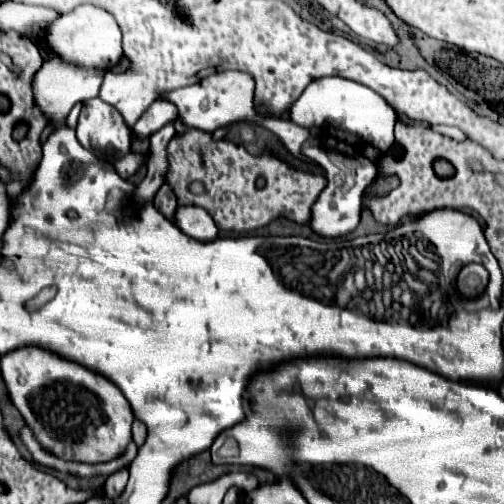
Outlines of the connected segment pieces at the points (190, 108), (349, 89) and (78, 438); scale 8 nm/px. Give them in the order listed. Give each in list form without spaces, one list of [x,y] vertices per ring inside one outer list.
[[[227,70],[213,74],[209,78],[203,78],[199,84],[187,86],[187,88],[177,88],[175,92],[167,94],[167,100],[173,102],[179,110],[179,118],[183,124],[199,130],[217,130],[219,126],[227,126],[235,120],[251,120],[255,118],[253,110],[253,86],[255,82],[247,72],[237,72],[237,70]]]
[[[327,76],[311,82],[305,92],[299,96],[299,100],[291,108],[291,120],[299,126],[311,128],[311,126],[335,126],[339,130],[347,130],[355,136],[359,136],[363,142],[375,146],[381,152],[387,152],[394,145],[395,124],[399,120],[397,112],[389,106],[389,102],[373,92],[371,88],[339,78],[339,76]]]
[[[23,346],[7,352],[1,358],[1,374],[13,404],[19,408],[29,428],[37,434],[37,440],[59,458],[77,460],[77,462],[107,462],[119,456],[129,444],[131,422],[133,422],[133,412],[129,408],[129,402],[123,396],[123,392],[99,372],[91,372],[89,368],[73,360],[67,360],[51,350],[45,350],[41,346]]]

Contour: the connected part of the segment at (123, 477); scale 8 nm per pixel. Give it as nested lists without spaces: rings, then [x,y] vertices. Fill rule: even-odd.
[[[121,468],[119,472],[111,474],[111,476],[107,478],[107,482],[105,482],[105,494],[111,496],[111,498],[119,496],[119,492],[123,492],[123,488],[125,488],[125,484],[127,484],[127,478],[129,478],[127,468]]]

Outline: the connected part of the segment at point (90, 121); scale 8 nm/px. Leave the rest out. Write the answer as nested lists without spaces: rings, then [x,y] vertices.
[[[91,98],[83,104],[77,138],[87,150],[103,154],[109,162],[125,156],[131,146],[131,130],[123,116],[101,98]]]

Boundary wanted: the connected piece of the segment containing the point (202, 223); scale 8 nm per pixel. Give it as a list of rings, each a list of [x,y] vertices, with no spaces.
[[[181,206],[177,208],[173,222],[191,238],[199,240],[199,242],[211,242],[217,238],[219,230],[213,222],[213,218],[209,216],[207,210],[197,208],[197,206]]]

